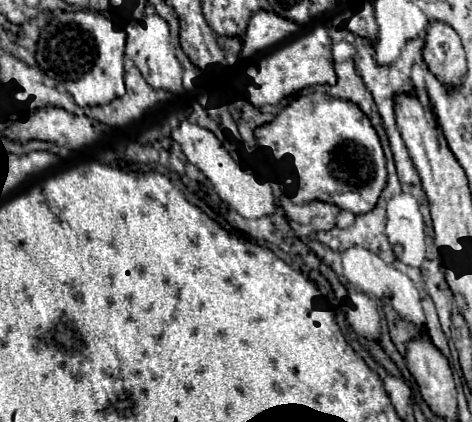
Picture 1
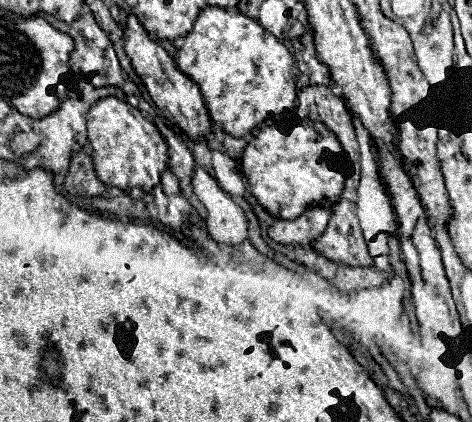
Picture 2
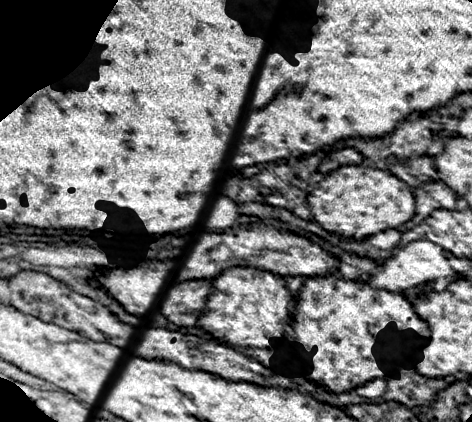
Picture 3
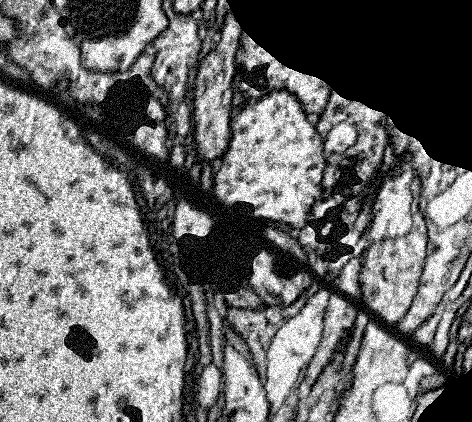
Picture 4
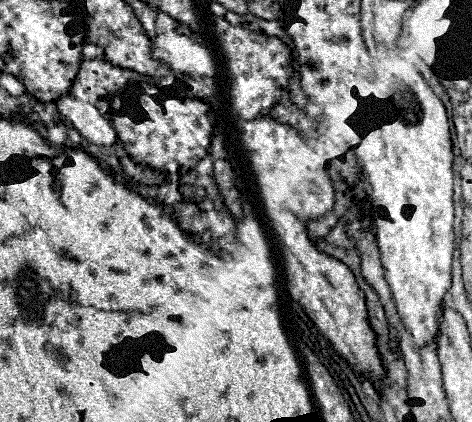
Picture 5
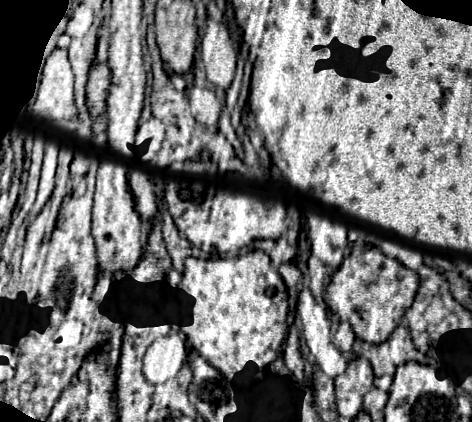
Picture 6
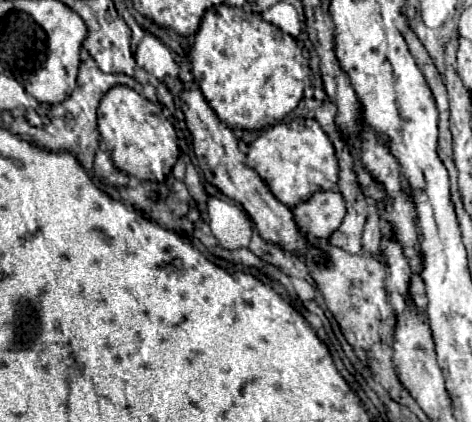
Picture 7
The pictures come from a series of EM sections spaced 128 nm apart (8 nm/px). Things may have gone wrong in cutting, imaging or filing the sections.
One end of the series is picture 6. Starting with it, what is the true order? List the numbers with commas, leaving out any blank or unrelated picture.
6, 1, 4, 2, 7, 3, 5

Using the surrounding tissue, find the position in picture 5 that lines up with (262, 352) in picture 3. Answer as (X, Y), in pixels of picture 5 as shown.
(294, 130)

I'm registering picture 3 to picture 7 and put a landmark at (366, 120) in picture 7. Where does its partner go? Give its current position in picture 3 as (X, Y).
(228, 386)

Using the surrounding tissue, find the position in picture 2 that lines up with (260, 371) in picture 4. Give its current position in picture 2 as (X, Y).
(368, 276)

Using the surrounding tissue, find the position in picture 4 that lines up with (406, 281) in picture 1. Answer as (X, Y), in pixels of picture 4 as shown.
(259, 403)

